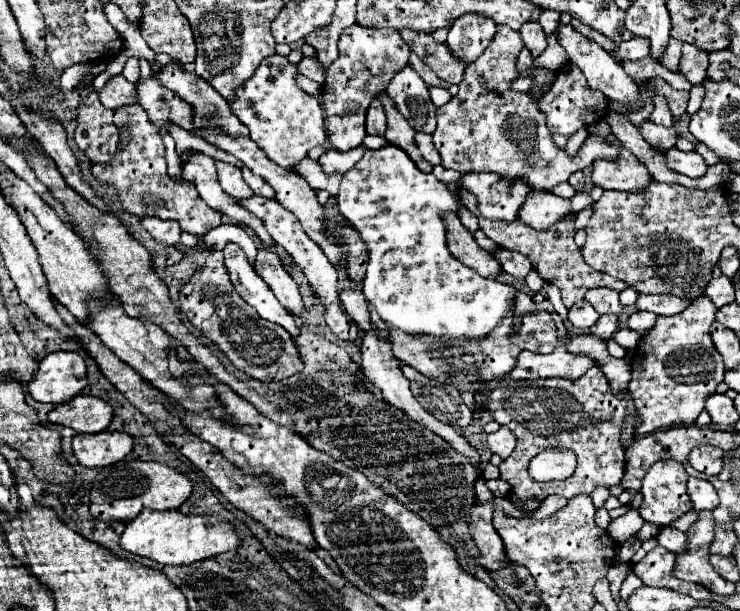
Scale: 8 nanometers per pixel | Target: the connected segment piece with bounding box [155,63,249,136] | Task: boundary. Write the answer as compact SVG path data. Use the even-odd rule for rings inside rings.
M171 63L165 65L163 71L155 77L161 79L161 83L165 83L165 87L169 87L171 91L177 91L181 99L193 103L193 107L197 107L197 111L201 111L205 119L213 119L213 123L217 123L221 131L229 131L229 135L249 135L247 127L239 119L235 119L227 101L197 75L187 73L179 65Z

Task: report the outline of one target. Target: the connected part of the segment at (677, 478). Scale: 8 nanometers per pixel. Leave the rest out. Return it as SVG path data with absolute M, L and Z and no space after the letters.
M667 459L667 461L657 461L645 475L643 479L643 487L641 487L641 493L645 497L643 505L639 507L639 513L645 521L657 525L657 527L665 527L665 525L671 525L677 517L689 513L693 509L693 503L687 495L687 479L689 475L685 473L683 469L683 463L679 461L673 461L673 459Z

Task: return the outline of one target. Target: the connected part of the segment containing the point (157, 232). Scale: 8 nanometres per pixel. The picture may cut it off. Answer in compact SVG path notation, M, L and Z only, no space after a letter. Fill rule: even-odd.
M145 217L143 219L143 227L157 241L163 241L163 243L169 243L169 245L177 245L179 243L181 229L179 229L177 221L163 221L163 219L157 219L157 217Z

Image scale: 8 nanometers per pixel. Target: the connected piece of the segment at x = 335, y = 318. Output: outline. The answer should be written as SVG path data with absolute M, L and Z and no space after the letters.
M255 195L251 199L245 199L245 201L239 201L239 203L245 205L245 207L249 207L249 211L253 211L259 219L263 219L269 235L293 257L293 261L305 273L305 277L307 277L313 293L325 305L325 315L323 315L325 317L325 323L331 327L331 331L339 339L349 341L349 319L347 319L347 315L345 315L345 311L343 311L343 307L339 305L339 299L337 299L337 281L339 281L339 275L337 275L337 269L329 263L329 259L325 259L321 247L307 237L307 233L303 231L301 223L295 219L295 215L291 211L287 211L281 203L271 201L271 199L265 199L265 197L259 197L259 195Z

